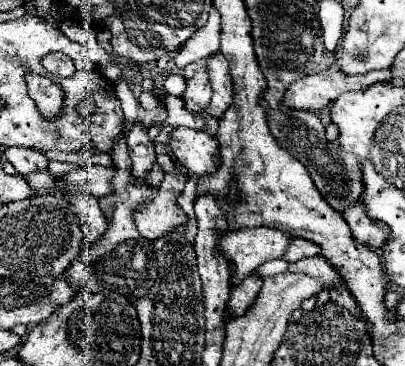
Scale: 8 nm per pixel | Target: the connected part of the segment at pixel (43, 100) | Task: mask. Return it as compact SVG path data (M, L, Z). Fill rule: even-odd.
M27 72L25 82L27 82L29 96L37 104L37 108L45 120L51 120L51 118L55 120L63 114L63 96L65 94L51 78Z

